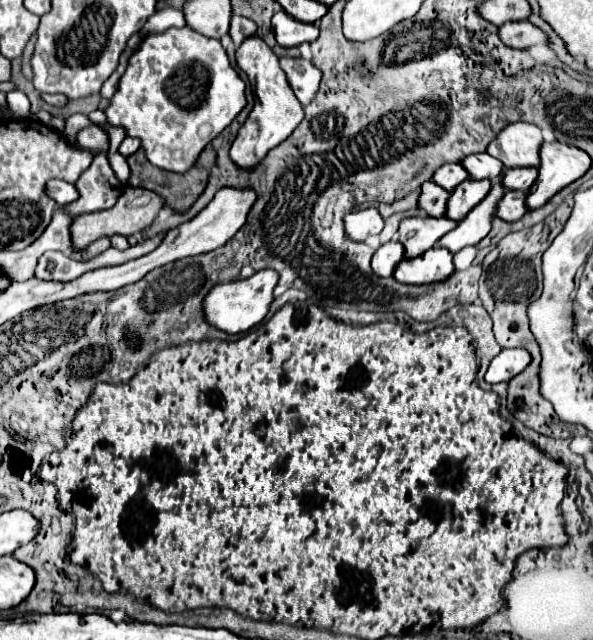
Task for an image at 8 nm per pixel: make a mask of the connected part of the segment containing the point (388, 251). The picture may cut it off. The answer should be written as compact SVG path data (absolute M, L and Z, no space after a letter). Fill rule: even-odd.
M390 240L386 244L382 244L374 256L372 256L372 268L378 276L386 278L386 276L392 276L394 272L394 264L398 264L398 260L404 258L404 252L402 252L402 244L396 242L396 240Z

